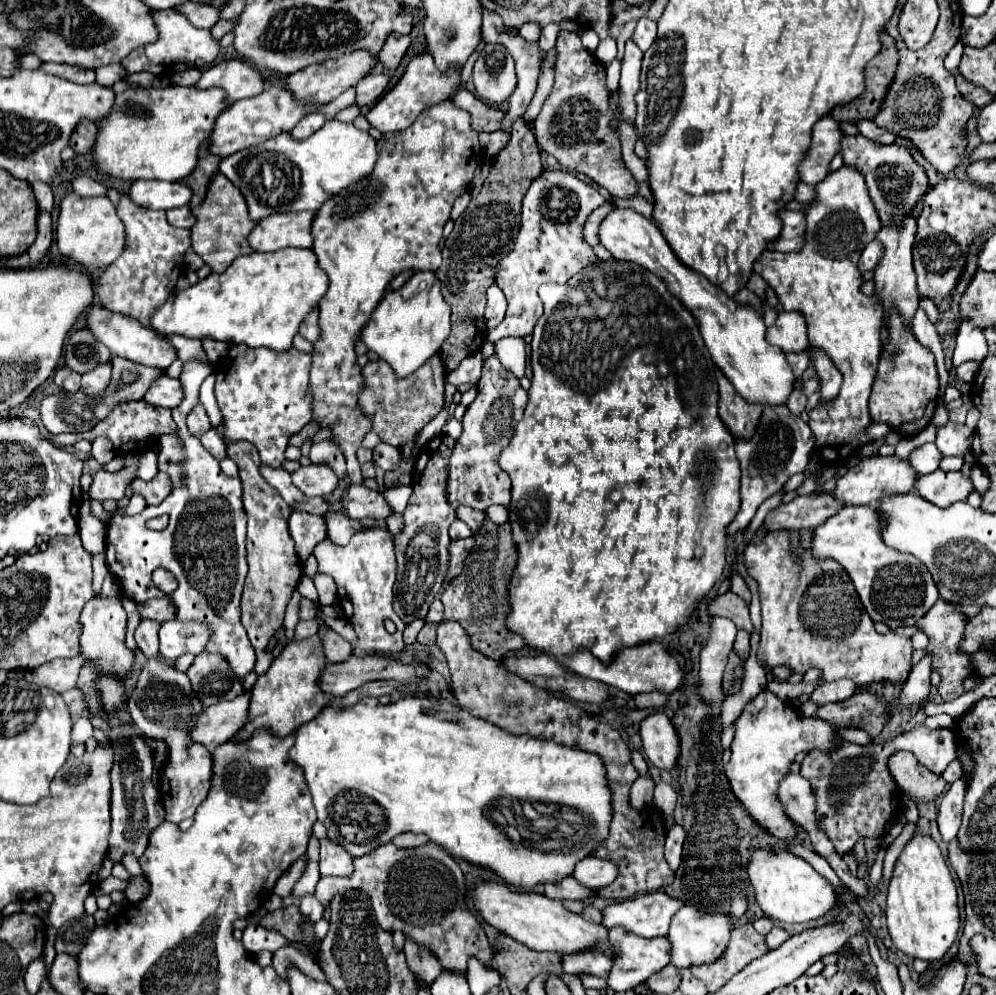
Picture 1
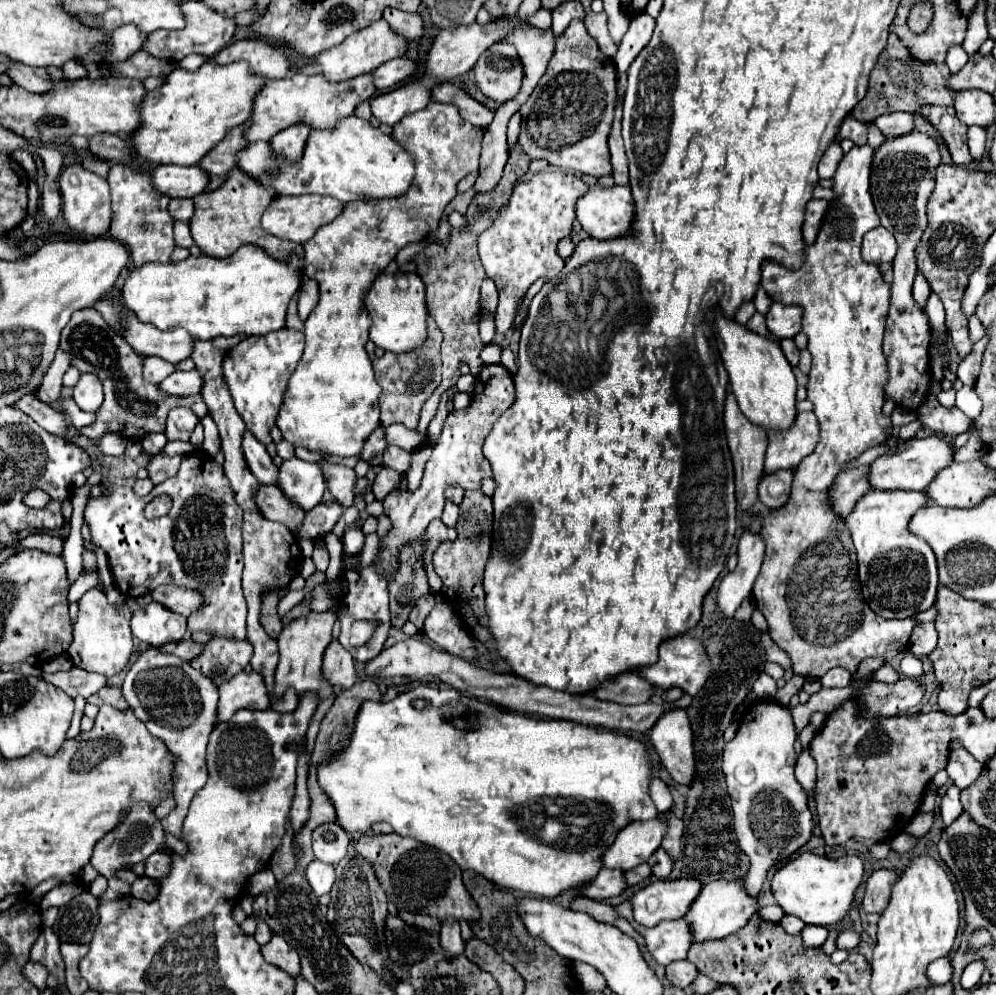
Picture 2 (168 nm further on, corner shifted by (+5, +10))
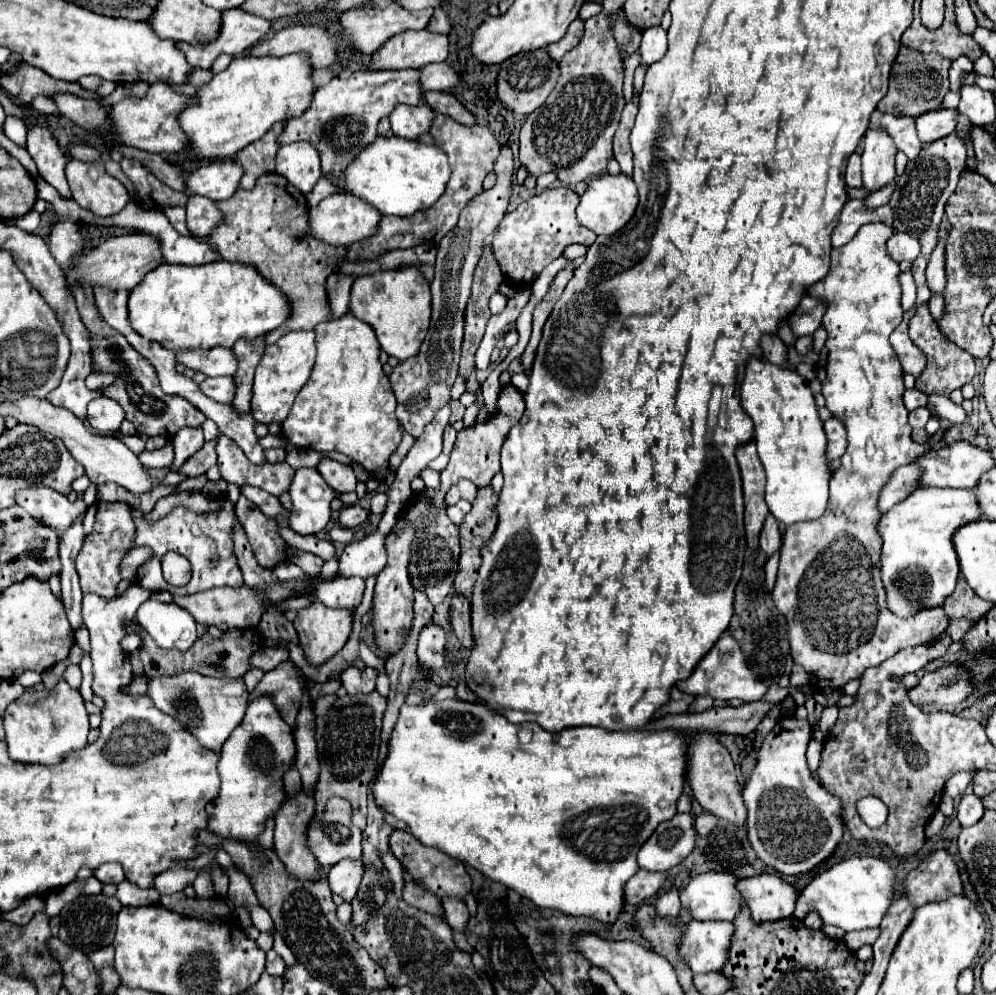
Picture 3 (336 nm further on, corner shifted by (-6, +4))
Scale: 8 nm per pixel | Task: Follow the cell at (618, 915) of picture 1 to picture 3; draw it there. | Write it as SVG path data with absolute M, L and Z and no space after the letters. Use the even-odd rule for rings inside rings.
M731 872L699 874L679 890L679 896L693 920L735 920L741 910L737 876Z

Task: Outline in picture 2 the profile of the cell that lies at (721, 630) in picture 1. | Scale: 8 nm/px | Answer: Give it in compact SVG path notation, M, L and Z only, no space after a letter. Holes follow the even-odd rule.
M744 532L738 542L738 566L728 572L716 594L718 614L722 618L732 618L738 606L752 592L752 584L760 574L760 566L764 560L764 544L758 534Z

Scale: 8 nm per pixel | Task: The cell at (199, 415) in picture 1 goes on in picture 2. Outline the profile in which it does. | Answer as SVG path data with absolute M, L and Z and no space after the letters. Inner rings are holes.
M174 408L168 414L166 420L166 436L168 440L190 440L190 434L194 430L194 426L198 424L198 416L194 416L194 412L190 412L190 408Z

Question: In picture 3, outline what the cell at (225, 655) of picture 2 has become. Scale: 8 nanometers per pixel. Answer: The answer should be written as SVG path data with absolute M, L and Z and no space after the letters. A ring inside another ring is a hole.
M263 646L263 650L253 654L251 662L253 662L255 668L261 668L263 672L269 672L275 666L279 666L281 662L285 662L287 658L289 658L289 650L285 646Z

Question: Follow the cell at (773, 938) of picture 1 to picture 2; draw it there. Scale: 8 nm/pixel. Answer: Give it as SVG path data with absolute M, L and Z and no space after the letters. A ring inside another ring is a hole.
M788 914L780 920L780 924L782 924L784 932L788 932L788 934L800 934L800 930L806 926L798 916L788 916Z

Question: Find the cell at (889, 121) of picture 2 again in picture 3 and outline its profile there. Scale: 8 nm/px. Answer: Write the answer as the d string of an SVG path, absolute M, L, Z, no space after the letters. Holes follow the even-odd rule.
M933 110L917 116L917 134L921 142L935 142L955 132L957 116L959 116L957 110L939 110L939 112Z

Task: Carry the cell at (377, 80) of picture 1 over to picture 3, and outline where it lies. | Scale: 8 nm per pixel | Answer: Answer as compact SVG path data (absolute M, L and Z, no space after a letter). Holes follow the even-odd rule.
M445 62L439 64L429 64L421 68L421 88L423 90L443 90L449 92L459 84L459 72L451 68Z

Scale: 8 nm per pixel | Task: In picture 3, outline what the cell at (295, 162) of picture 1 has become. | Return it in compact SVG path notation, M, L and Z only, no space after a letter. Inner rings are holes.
M379 136L373 146L359 154L353 166L345 170L343 180L337 180L335 186L373 204L385 216L407 218L415 212L431 208L445 192L449 176L449 160L441 148L427 146L417 140L405 140L399 136Z

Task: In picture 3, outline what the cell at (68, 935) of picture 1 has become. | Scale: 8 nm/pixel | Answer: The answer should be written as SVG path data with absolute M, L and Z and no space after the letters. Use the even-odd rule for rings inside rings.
M79 896L73 902L65 904L59 918L61 918L61 928L59 928L59 938L63 942L67 942L69 946L77 946L77 950L91 954L93 950L101 950L105 946L109 946L113 942L113 934L115 934L115 922L117 922L117 914L123 908L123 904L113 896Z

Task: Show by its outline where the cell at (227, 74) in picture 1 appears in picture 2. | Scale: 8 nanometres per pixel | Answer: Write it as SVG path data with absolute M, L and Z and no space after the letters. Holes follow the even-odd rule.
M240 40L226 48L222 48L214 58L216 64L232 64L232 62L248 62L250 72L264 80L284 78L288 72L288 58L280 46L274 46L266 40Z

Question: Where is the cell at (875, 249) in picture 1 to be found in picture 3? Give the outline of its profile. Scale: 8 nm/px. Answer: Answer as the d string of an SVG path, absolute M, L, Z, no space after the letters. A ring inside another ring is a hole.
M897 232L889 238L887 250L895 262L903 262L903 260L913 262L921 252L921 244L917 238L909 236L907 232Z

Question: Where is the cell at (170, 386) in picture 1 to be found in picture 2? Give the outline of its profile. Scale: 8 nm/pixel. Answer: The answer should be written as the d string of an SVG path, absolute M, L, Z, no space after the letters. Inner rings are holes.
M196 370L190 372L172 372L166 380L162 380L158 384L158 388L164 394L172 394L172 396L190 396L190 394L198 394L198 388L202 386L202 378L198 376Z

